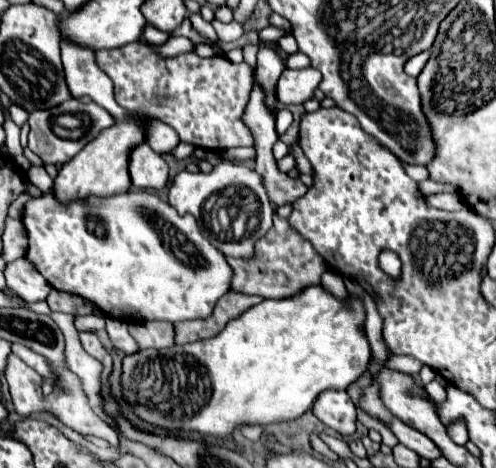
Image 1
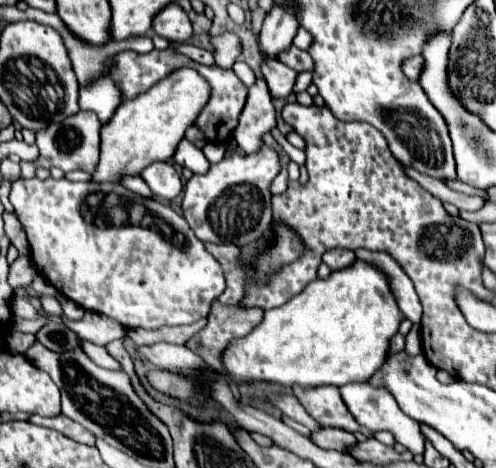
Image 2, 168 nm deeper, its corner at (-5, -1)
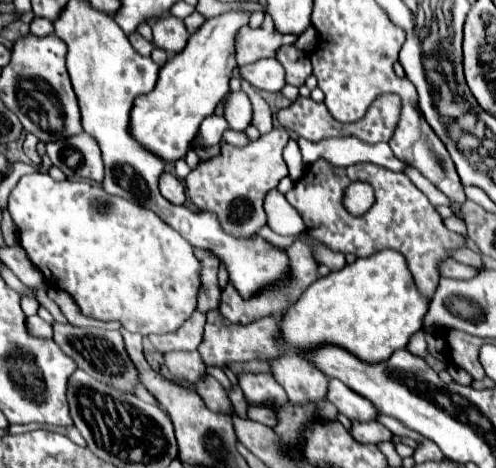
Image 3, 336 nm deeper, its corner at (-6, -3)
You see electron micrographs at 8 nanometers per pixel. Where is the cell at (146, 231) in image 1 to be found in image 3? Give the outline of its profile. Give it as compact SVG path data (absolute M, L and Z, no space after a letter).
M37 171L19 179L9 195L9 213L29 259L51 287L63 289L75 299L83 315L99 321L119 321L131 333L151 335L177 331L197 309L201 261L193 255L193 247L153 211L109 195L103 187L73 181L59 183Z

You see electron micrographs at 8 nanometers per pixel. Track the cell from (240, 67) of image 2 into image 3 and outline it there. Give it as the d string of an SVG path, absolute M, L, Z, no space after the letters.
M243 89L229 95L225 105L225 119L233 131L243 131L251 123L251 101Z

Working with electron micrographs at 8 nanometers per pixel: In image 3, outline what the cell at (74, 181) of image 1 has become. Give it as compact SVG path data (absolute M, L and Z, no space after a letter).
M225 13L207 19L197 33L191 35L187 47L173 55L159 71L157 85L151 93L139 95L131 109L131 137L157 155L161 161L183 159L189 141L195 137L201 121L213 115L215 105L229 91L229 79L237 69L235 63L235 33L247 25L249 13Z

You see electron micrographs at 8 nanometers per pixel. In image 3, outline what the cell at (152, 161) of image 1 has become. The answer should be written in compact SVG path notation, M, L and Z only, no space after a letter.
M163 173L159 177L159 191L165 199L169 199L173 205L183 205L185 203L185 187L183 183L171 175L171 173Z

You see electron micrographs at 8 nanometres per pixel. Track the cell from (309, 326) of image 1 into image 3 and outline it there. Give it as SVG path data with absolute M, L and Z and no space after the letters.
M383 249L375 255L359 257L353 263L345 265L341 271L333 271L327 277L319 277L315 283L311 283L303 291L299 301L287 307L287 311L283 313L275 343L281 351L293 349L299 355L323 345L335 345L343 347L365 363L383 363L391 357L393 351L405 349L409 337L423 327L423 315L427 313L427 307L429 301L419 295L403 255L393 249Z

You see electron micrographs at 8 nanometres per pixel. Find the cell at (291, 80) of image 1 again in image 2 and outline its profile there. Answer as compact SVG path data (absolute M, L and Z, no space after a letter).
M268 57L262 61L260 71L264 75L266 85L270 87L272 97L286 99L286 97L292 95L292 87L294 87L298 73L294 73L290 67L280 63L278 59L268 59Z

